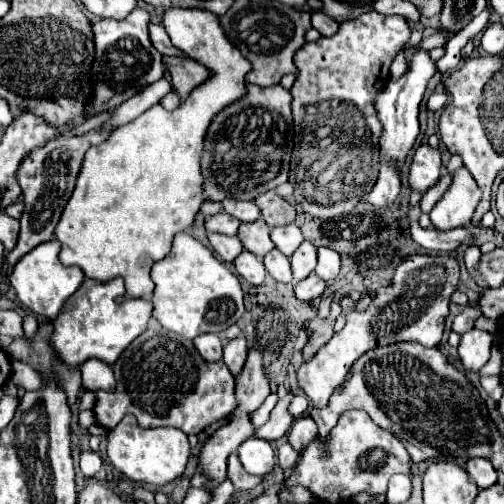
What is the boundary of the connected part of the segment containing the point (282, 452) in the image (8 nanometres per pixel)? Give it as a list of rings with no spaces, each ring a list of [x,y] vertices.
[[[284,442],[284,444],[278,448],[278,466],[280,466],[282,470],[286,470],[286,468],[292,468],[292,466],[296,464],[296,460],[298,460],[296,452],[292,452],[292,446],[290,446],[288,442]]]

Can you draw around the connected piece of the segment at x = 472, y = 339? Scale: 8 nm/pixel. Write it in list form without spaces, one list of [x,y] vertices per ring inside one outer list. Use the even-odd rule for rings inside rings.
[[[472,328],[470,332],[462,334],[458,354],[466,370],[480,370],[490,360],[490,348],[492,348],[494,336],[490,332]]]

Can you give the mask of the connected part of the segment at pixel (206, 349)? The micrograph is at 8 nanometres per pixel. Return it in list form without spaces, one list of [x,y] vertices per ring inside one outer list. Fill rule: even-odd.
[[[216,334],[198,336],[194,340],[194,344],[196,344],[196,350],[200,352],[200,356],[206,362],[218,362],[218,360],[222,360],[222,344],[220,344],[220,340],[218,340]]]

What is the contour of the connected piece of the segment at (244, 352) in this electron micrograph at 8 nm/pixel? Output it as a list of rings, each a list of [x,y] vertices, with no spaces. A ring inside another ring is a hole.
[[[238,336],[224,346],[224,364],[228,366],[232,376],[240,374],[240,368],[244,366],[246,356],[248,356],[248,346],[246,346],[244,336]]]

